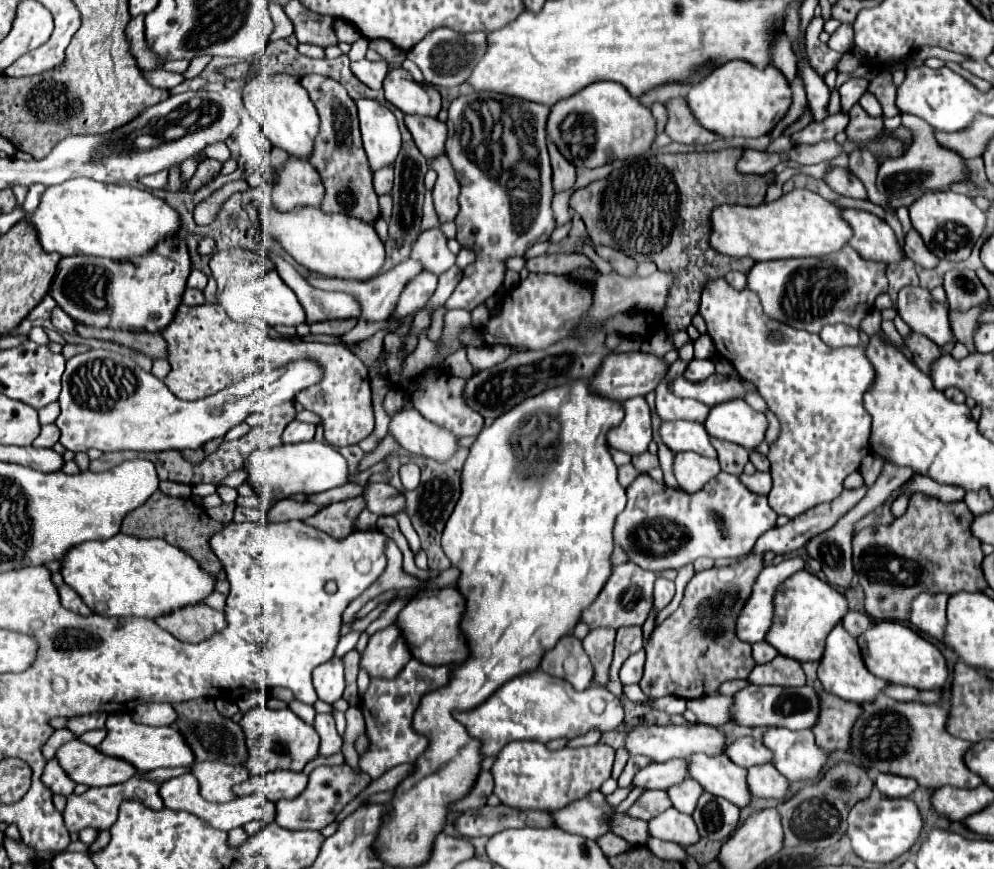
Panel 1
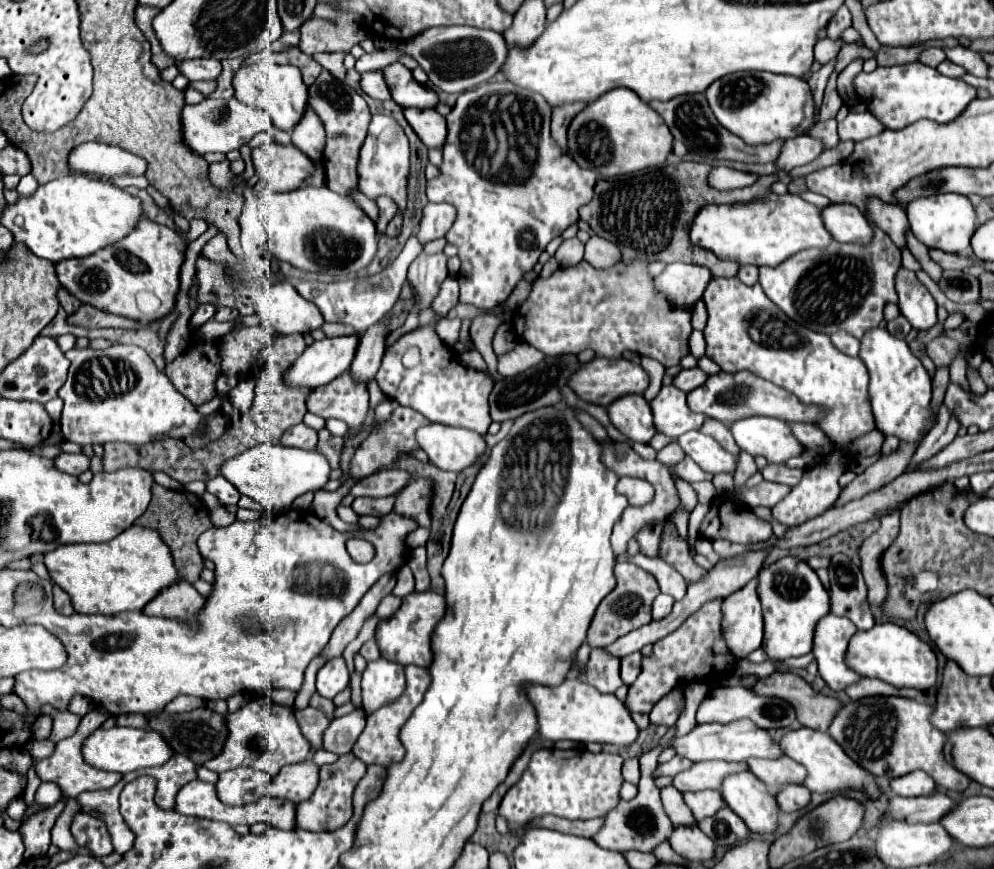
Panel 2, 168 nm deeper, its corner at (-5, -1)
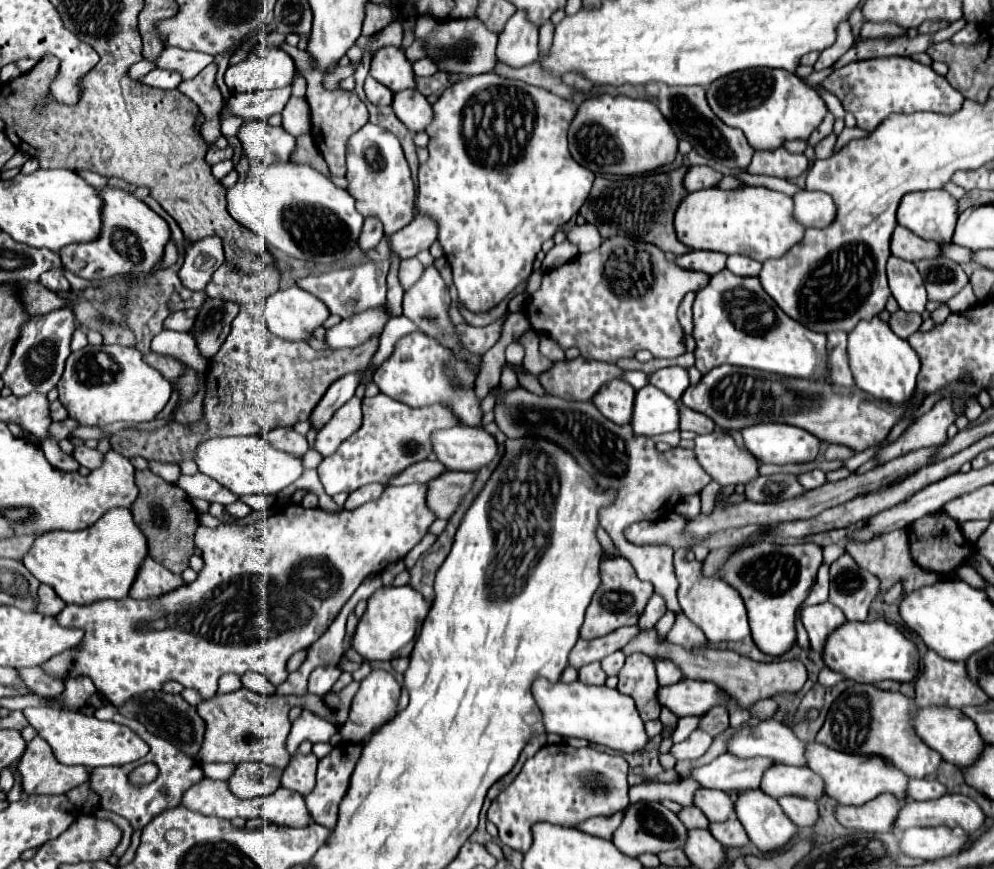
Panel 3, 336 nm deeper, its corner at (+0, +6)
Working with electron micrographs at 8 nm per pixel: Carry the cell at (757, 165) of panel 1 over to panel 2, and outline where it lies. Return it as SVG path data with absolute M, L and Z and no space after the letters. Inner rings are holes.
M714 167L708 173L708 185L714 187L714 189L718 189L718 191L748 187L754 181L756 181L756 175L742 173L742 171L734 171L734 169L728 169L728 167Z

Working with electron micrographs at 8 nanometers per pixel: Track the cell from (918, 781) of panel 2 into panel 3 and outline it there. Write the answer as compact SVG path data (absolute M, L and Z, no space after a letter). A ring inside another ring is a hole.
M909 778L907 782L907 796L911 800L933 800L947 794L947 788L939 784L937 780L925 780L925 778Z

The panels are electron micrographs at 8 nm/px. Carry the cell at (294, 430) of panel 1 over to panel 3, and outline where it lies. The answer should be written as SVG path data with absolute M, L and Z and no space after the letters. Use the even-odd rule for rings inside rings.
M275 428L267 434L265 438L269 444L275 444L275 448L289 452L293 456L303 456L309 450L307 438L299 432L295 432L295 428Z

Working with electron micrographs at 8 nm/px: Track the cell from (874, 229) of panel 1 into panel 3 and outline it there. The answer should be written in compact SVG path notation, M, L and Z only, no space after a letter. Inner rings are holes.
M801 190L795 194L795 218L801 224L807 224L807 228L827 228L833 224L837 210L835 202L825 192L809 192Z

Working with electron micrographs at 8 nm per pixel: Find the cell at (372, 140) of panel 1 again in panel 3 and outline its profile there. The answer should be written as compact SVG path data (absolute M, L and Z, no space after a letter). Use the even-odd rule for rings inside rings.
M367 122L359 132L355 132L349 138L347 144L347 176L349 180L349 194L357 200L357 210L363 216L377 216L383 226L385 226L385 234L391 236L397 230L401 230L403 226L407 226L413 220L413 200L415 200L415 184L411 180L411 172L409 172L409 164L403 156L401 144L397 140L397 136L389 130L383 130L371 122Z

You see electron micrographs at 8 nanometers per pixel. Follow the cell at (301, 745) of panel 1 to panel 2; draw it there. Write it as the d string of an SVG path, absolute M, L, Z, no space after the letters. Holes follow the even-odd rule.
M258 695L248 701L242 709L226 713L224 721L228 729L228 739L224 743L222 753L204 763L204 767L210 771L224 773L236 767L256 767L274 777L284 765L300 763L308 757L310 743L302 737L292 707L278 705L266 695Z

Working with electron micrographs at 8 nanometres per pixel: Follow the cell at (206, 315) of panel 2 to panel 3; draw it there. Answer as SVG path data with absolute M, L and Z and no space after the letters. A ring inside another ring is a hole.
M191 308L191 310L179 310L175 312L171 318L165 320L165 328L167 330L177 330L177 332L189 332L197 320L199 310Z

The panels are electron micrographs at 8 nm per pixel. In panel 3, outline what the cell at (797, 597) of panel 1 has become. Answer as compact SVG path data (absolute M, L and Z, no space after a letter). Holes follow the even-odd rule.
M771 540L737 550L721 570L721 578L739 590L745 600L751 636L757 648L769 656L783 656L797 642L797 610L807 600L823 556L817 544L781 546Z

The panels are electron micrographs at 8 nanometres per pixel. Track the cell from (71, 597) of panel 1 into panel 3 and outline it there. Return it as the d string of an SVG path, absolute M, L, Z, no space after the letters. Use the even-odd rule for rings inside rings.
M47 584L39 586L39 606L37 612L43 616L55 616L65 608L65 602L59 600L59 596L55 596L55 590Z

